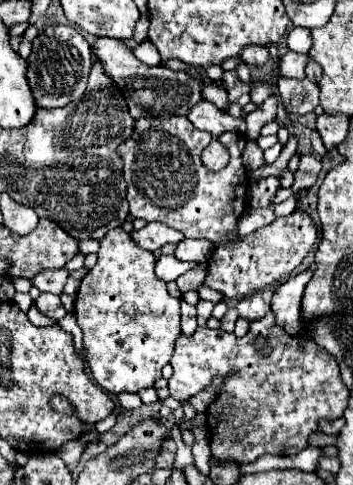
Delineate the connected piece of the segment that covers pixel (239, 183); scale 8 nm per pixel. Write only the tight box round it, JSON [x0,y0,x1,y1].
[118,116,248,244]

